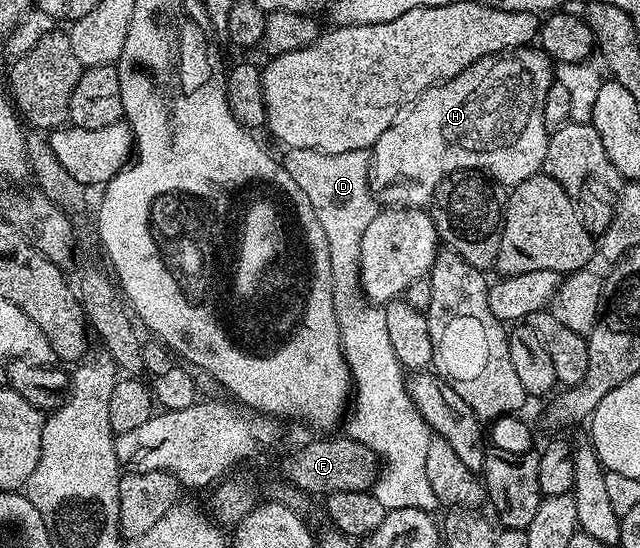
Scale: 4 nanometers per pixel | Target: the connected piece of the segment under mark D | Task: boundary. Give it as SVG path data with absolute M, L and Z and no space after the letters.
M289 148L285 153L286 155L281 155L280 161L285 166L288 176L296 180L300 192L308 196L308 204L312 204L312 212L316 212L316 220L320 220L320 228L324 228L324 236L328 240L328 260L332 260L334 307L340 344L342 355L350 369L352 383L352 401L344 418L345 437L367 446L380 463L372 492L376 500L384 504L386 510L420 508L431 512L437 511L440 503L436 500L436 492L432 492L432 484L428 484L428 472L425 469L428 461L428 440L432 436L430 425L424 420L424 416L420 416L416 404L412 404L410 393L406 391L408 380L400 360L396 360L396 352L392 352L386 311L381 305L366 301L358 281L360 240L364 240L368 224L372 224L372 220L380 213L379 206L374 204L375 195L370 188L370 155L365 150L325 154L322 150L312 148Z

